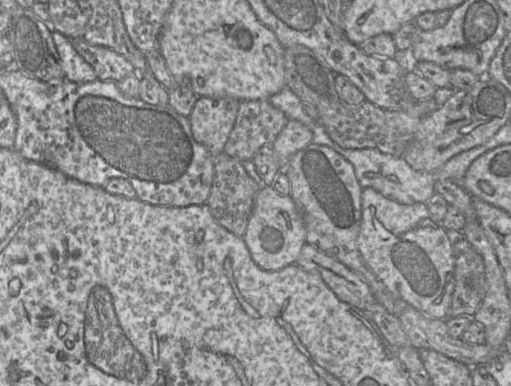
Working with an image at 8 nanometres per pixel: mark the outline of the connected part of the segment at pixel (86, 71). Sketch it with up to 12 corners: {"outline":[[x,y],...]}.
{"outline":[[52,32],[65,78],[75,83],[97,80],[94,69],[71,40]]}

